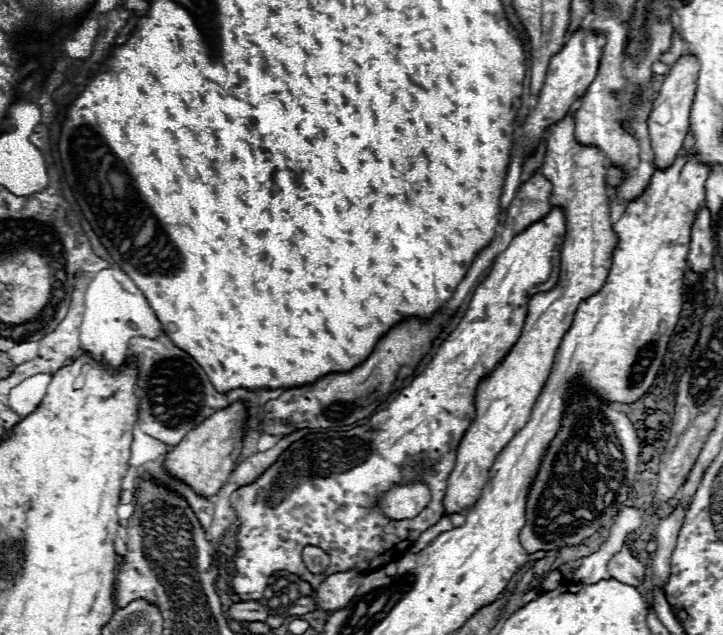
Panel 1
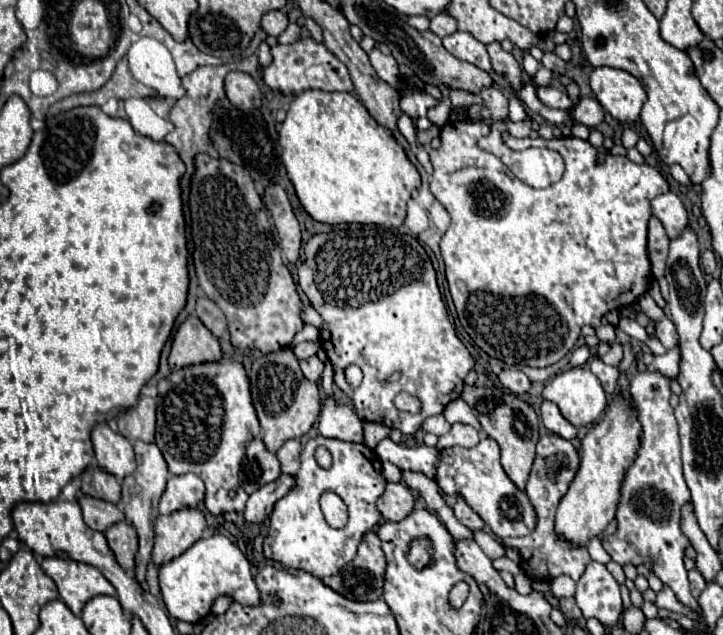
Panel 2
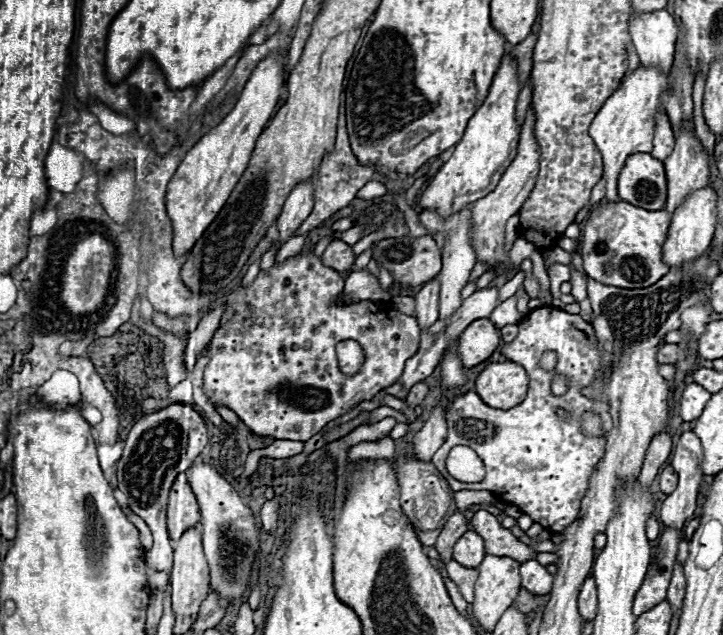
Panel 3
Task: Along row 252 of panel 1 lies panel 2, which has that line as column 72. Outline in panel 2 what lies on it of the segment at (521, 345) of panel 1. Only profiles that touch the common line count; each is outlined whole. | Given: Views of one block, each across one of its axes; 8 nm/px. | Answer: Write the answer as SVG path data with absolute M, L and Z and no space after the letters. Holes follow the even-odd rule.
M56 556L42 558L42 570L56 582L60 600L72 610L72 614L80 616L84 604L100 594L116 596L114 586L104 578L104 574L84 562L62 560Z

